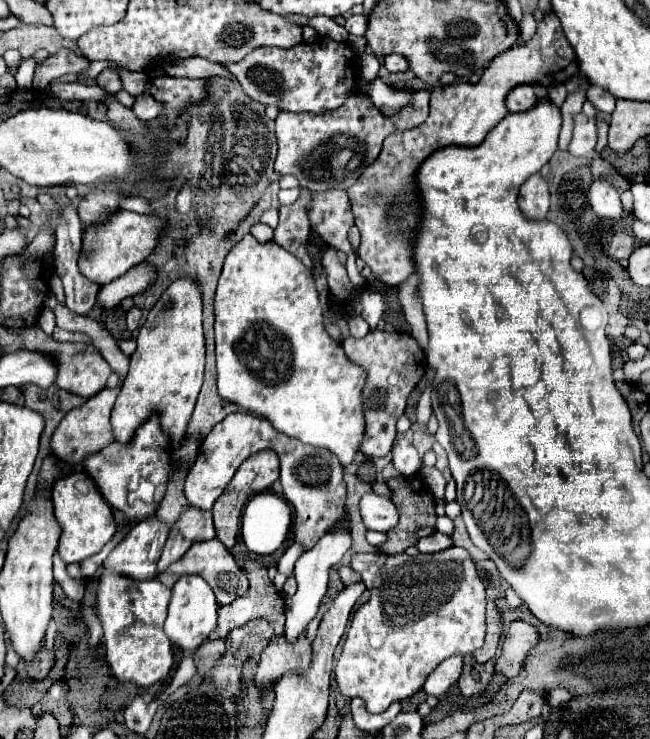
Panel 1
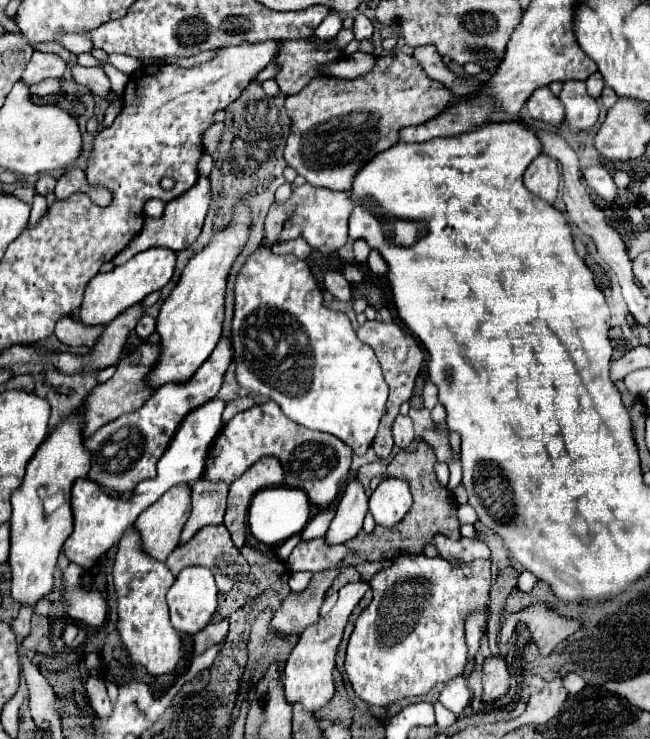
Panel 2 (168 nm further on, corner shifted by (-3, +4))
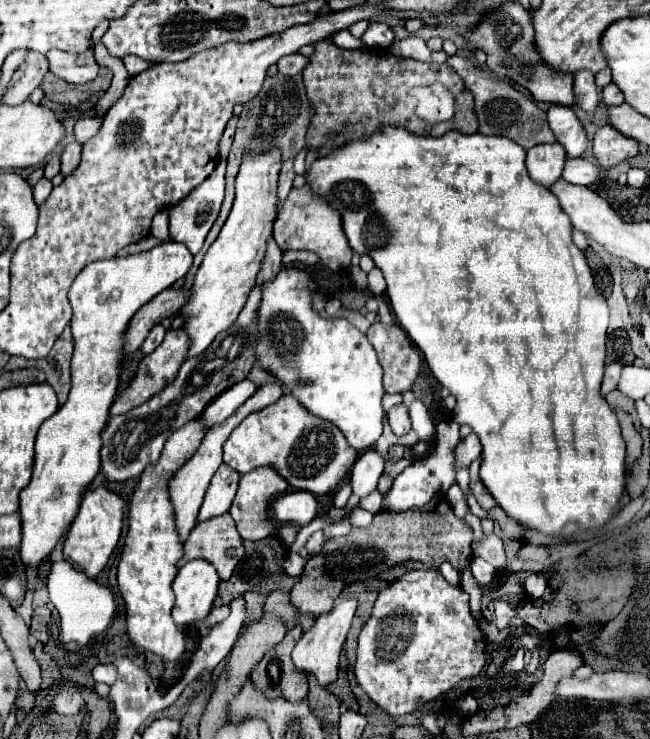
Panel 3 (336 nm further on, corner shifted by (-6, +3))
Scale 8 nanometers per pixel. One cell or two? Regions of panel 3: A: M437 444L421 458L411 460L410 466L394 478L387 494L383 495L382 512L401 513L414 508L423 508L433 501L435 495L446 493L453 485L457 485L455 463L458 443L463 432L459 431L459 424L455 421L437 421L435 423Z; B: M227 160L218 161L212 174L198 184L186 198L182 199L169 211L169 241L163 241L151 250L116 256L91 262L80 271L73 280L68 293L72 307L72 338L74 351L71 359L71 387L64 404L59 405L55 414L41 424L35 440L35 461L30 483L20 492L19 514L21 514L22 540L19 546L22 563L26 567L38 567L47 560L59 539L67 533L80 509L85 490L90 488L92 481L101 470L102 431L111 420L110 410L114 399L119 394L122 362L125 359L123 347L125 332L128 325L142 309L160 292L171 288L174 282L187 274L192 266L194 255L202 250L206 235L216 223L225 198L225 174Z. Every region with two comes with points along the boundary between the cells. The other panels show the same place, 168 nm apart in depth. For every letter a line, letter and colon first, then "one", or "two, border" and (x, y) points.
A: one
B: two, border (170, 240), (183, 243), (193, 255)

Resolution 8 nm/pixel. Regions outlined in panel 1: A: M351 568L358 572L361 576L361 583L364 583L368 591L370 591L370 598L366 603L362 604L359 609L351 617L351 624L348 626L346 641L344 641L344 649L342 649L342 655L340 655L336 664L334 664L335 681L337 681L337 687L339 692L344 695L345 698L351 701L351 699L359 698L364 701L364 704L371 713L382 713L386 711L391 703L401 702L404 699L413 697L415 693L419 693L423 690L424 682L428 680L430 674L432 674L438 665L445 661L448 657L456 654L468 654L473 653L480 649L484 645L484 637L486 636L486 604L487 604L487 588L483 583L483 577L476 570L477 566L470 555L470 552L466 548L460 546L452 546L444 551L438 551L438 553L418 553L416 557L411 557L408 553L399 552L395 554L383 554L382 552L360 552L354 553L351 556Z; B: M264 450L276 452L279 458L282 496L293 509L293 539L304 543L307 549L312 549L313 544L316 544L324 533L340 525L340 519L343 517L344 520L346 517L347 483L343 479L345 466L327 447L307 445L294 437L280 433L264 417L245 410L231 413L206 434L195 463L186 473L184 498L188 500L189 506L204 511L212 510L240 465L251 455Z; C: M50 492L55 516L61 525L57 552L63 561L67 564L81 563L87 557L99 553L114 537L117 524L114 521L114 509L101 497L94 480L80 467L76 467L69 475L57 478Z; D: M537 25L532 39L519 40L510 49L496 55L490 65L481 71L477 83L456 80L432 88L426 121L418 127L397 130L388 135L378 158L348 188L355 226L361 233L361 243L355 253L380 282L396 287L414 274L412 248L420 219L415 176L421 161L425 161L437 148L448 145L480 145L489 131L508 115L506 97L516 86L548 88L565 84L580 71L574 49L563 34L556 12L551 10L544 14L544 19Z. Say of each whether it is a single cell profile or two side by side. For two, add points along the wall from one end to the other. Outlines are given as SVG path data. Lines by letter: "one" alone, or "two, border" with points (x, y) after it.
A: one
B: one
C: one
D: one

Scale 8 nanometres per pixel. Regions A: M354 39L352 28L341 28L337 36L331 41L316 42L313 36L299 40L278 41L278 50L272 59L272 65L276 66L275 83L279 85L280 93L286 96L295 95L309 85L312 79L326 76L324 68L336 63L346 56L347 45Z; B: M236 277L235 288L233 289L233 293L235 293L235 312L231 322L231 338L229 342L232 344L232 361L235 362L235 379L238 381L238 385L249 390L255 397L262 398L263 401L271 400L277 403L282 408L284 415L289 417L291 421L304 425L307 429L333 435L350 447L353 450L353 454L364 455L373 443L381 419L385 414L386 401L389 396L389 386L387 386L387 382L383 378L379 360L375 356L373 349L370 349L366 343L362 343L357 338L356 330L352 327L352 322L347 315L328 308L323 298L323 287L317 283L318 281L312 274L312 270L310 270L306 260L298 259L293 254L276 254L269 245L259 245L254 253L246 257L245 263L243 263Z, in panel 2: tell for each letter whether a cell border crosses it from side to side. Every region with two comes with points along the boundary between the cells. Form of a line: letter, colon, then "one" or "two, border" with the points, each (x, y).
A: one
B: one

